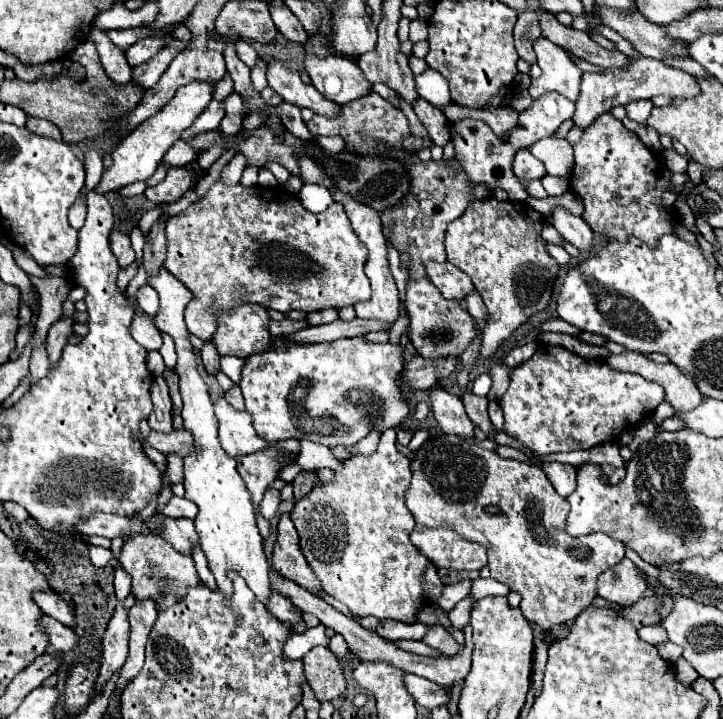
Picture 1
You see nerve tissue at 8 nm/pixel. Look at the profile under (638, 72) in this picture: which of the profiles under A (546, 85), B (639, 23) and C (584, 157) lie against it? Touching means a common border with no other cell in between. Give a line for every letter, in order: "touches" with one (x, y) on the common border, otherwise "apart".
A: touches (580, 87)
B: touches (652, 57)
C: touches (595, 119)

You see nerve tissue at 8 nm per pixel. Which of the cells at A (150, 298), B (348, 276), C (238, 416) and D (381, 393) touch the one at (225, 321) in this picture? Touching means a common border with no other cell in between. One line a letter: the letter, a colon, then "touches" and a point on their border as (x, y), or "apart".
A: apart
B: touches (232, 310)
C: apart
D: touches (253, 354)

